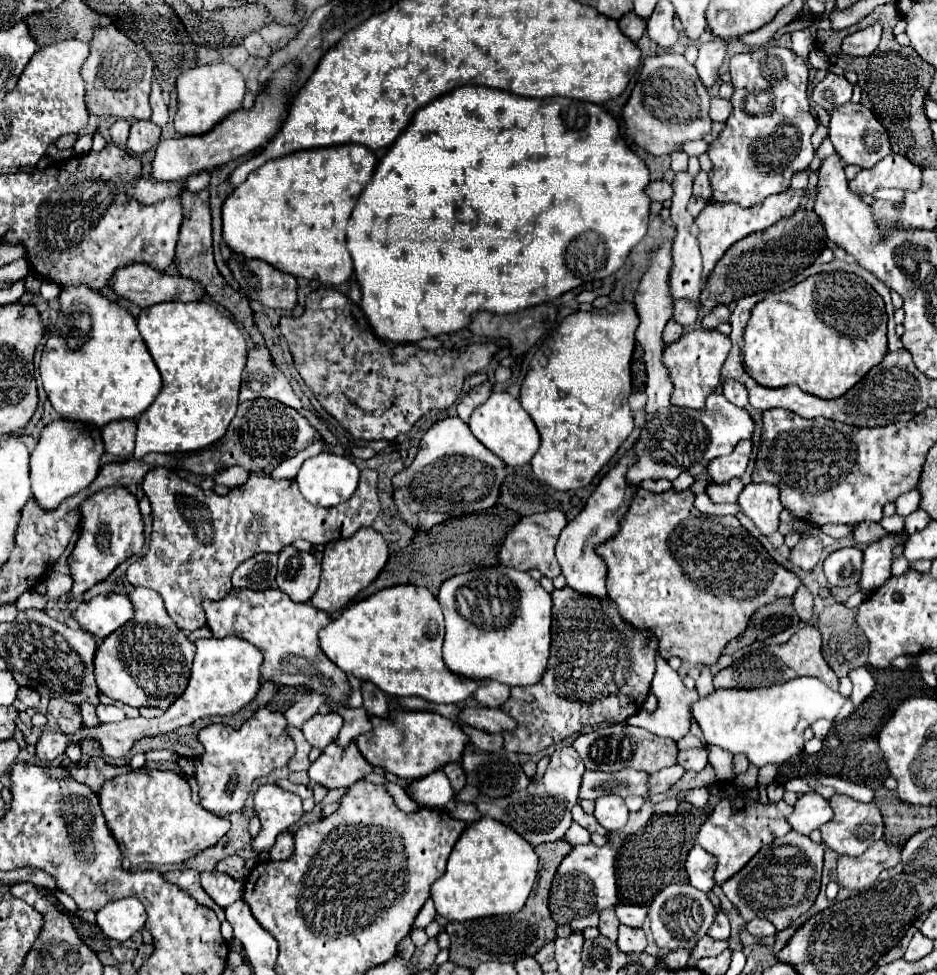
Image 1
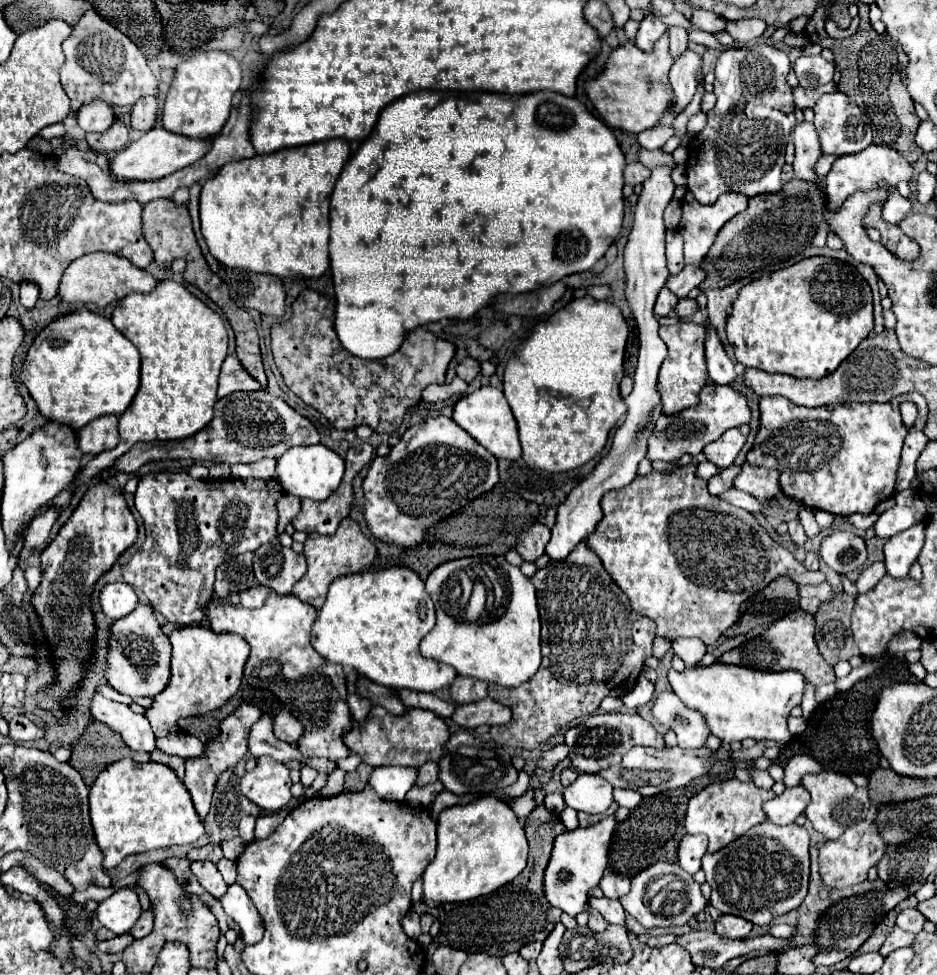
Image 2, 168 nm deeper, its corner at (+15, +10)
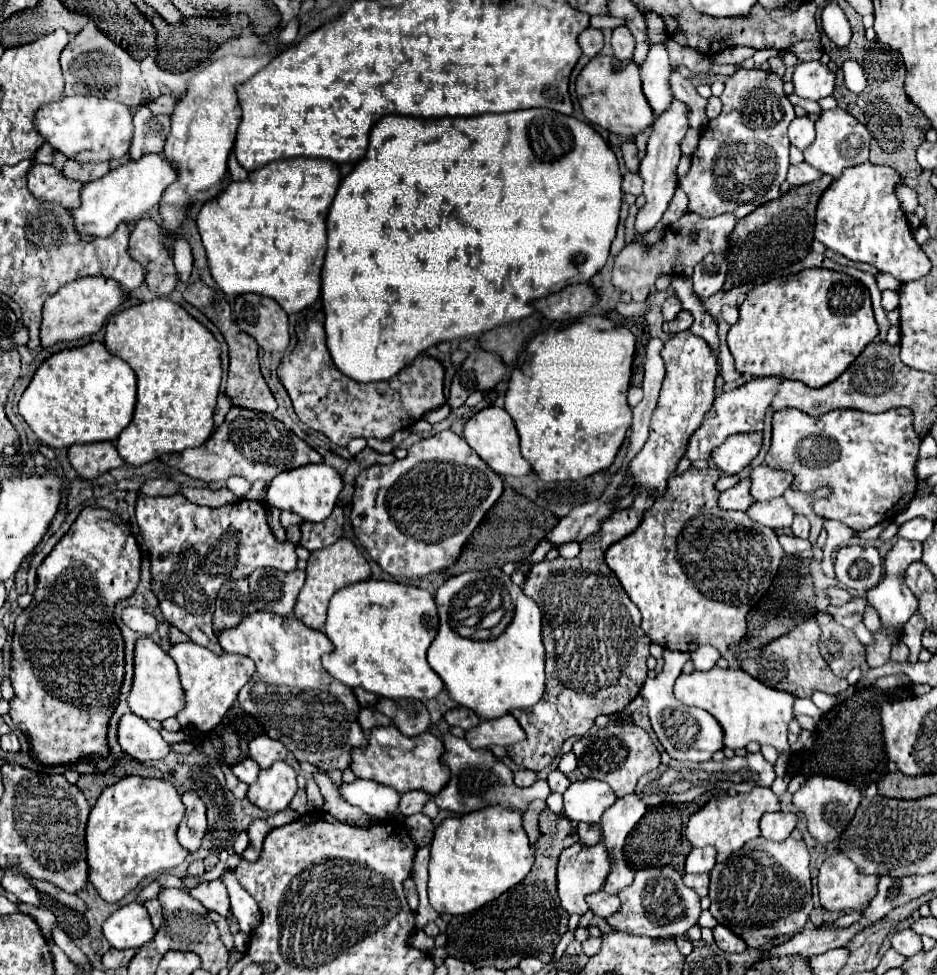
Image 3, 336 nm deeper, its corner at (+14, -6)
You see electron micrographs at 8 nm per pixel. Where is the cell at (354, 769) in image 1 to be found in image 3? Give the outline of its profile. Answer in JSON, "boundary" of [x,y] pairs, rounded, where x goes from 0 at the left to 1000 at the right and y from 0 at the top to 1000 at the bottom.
{"boundary":[[[272,628],[261,632],[253,642],[236,646],[234,661],[240,669],[261,671],[272,679],[272,691],[255,710],[255,722],[261,730],[270,732],[279,741],[285,755],[300,759],[319,782],[330,782],[347,792],[372,788],[375,767],[387,767],[392,763],[390,753],[381,743],[381,730],[385,724],[377,708],[368,702],[364,702],[362,708],[360,699],[343,683],[343,671],[355,667],[351,654],[343,646],[328,644],[319,634],[298,634],[289,628]]]}

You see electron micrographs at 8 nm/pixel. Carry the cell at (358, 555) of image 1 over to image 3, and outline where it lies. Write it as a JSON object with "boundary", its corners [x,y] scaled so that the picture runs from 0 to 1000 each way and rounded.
{"boundary":[[[362,552],[358,558],[353,558],[351,562],[338,564],[330,570],[328,574],[328,595],[326,595],[326,603],[321,605],[321,611],[317,613],[315,619],[315,634],[319,634],[326,642],[336,644],[336,646],[345,646],[347,640],[347,632],[349,632],[349,619],[353,615],[353,611],[377,597],[387,597],[396,591],[396,583],[394,576],[390,574],[390,570],[381,564],[381,560],[372,554],[372,552]]]}

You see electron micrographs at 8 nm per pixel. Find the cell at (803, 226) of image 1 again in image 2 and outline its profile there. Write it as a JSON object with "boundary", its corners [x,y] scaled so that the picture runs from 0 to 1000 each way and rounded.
{"boundary":[[[850,183],[839,187],[835,193],[837,195],[828,199],[824,197],[800,203],[798,213],[773,230],[749,271],[758,281],[756,287],[745,293],[747,297],[773,295],[790,285],[824,281],[862,263],[879,261],[879,254],[871,254],[867,250],[871,234],[879,226],[879,193],[871,193],[871,189]]]}

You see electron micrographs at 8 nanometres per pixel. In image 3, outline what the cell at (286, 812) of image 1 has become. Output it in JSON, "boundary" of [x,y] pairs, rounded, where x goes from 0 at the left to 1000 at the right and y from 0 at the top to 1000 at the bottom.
{"boundary":[[[293,782],[285,790],[276,792],[272,804],[266,806],[264,818],[287,835],[296,835],[308,829],[317,812],[315,790],[306,782]]]}

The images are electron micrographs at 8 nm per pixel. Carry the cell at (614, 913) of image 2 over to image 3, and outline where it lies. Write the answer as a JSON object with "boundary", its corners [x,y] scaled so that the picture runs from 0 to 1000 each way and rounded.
{"boundary":[[[644,913],[635,915],[633,919],[629,919],[626,927],[633,933],[633,937],[639,939],[639,942],[644,942],[644,944],[648,944],[650,939],[658,937],[658,933],[661,933],[661,921],[658,919],[650,919]]]}

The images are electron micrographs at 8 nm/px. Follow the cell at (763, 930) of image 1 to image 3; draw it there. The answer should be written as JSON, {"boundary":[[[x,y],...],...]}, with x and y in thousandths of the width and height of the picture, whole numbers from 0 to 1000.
{"boundary":[[[763,950],[761,960],[763,960],[763,968],[776,978],[789,978],[797,972],[797,968],[789,960],[784,960],[780,954],[776,954],[774,950]]]}

